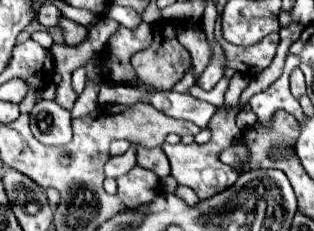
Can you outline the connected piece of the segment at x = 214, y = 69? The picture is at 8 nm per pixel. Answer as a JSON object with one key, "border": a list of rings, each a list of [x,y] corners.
{"border":[[[204,29],[204,31],[206,31],[206,35],[208,35],[208,39],[214,43],[212,47],[214,47],[216,51],[214,51],[212,63],[210,63],[210,65],[204,69],[204,73],[198,77],[198,87],[202,87],[204,91],[210,91],[210,89],[224,77],[222,69],[224,69],[226,61],[224,61],[224,53],[222,53],[220,45],[218,45],[216,39],[214,39],[214,29]]]}

